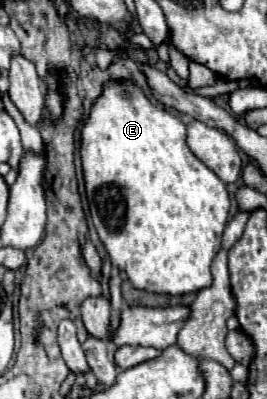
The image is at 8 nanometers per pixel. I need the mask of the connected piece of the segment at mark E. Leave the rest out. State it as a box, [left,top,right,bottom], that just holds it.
[80,82,230,296]

